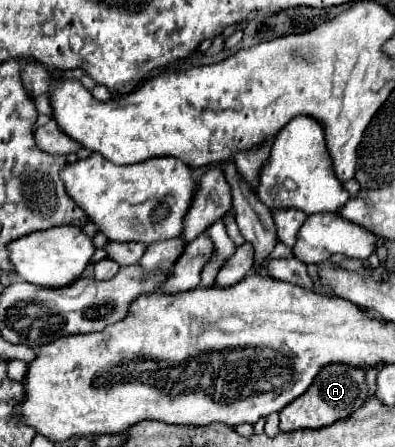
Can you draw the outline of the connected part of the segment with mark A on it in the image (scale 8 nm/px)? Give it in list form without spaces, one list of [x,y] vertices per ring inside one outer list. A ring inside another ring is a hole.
[[[328,364],[318,372],[310,388],[280,410],[280,430],[300,430],[300,428],[324,428],[336,420],[350,416],[368,400],[368,390],[364,382],[364,370],[348,364]]]

